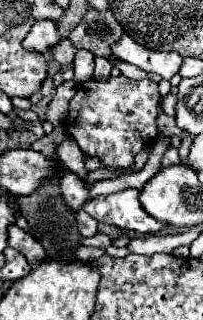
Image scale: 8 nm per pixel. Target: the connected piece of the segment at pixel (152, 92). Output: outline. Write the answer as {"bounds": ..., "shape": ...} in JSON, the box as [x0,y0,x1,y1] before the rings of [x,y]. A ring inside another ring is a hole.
{"bounds":[66,75,158,171],"shape":[[[120,75],[108,77],[106,81],[86,81],[78,85],[70,101],[66,129],[86,157],[98,157],[102,167],[126,171],[136,155],[158,137],[158,103],[158,83],[150,79],[132,81]]]}

